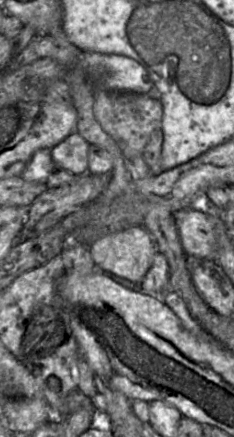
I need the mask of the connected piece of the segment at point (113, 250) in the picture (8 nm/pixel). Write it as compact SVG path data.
M132 226L104 235L91 245L91 255L97 270L111 272L135 283L143 280L157 252L154 238L143 226Z

